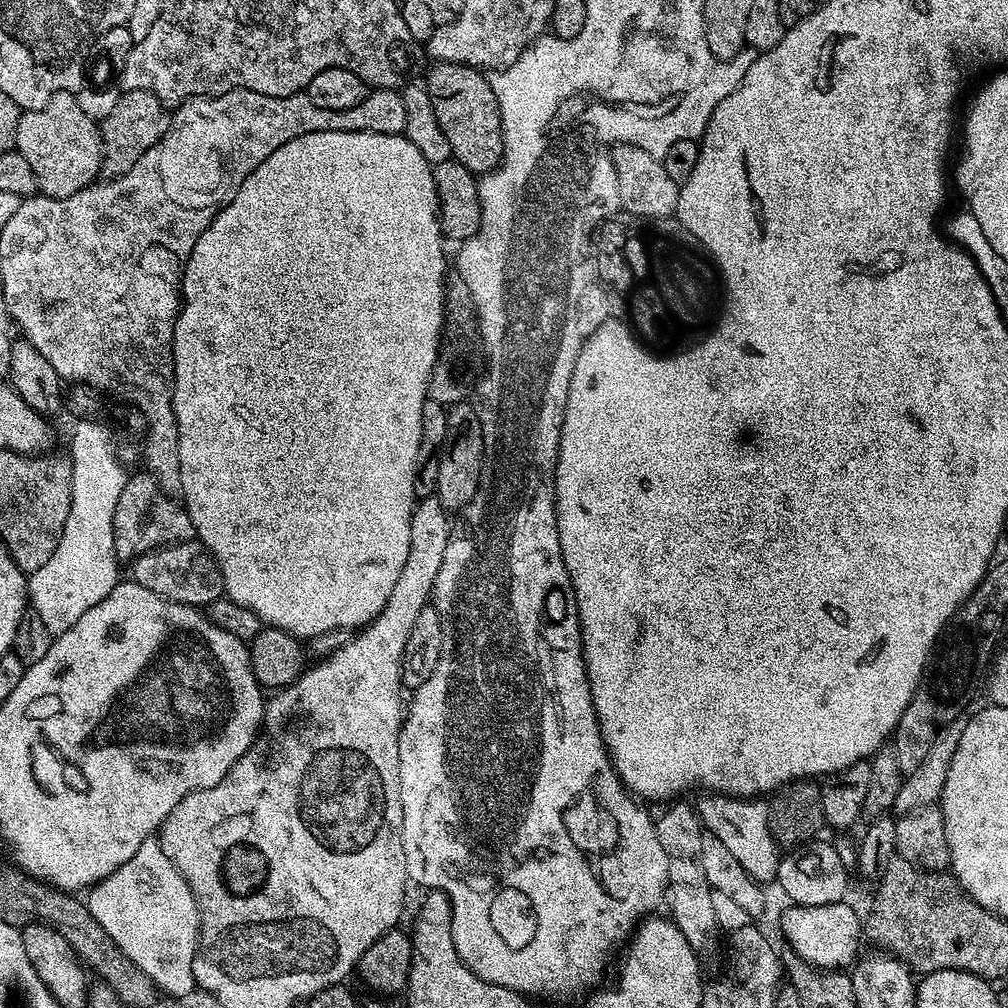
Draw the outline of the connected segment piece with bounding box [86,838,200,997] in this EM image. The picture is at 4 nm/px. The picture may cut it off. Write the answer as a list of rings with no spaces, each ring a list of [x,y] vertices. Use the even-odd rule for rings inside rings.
[[[152,839],[152,852],[144,852],[144,844],[138,846],[130,862],[122,862],[114,874],[100,881],[87,893],[86,903],[90,914],[98,918],[98,926],[102,926],[102,930],[114,938],[126,958],[130,958],[140,970],[148,974],[157,989],[163,993],[172,991],[173,997],[197,991],[192,967],[200,938],[200,908],[184,875],[176,869],[174,862],[170,862],[170,858],[166,858],[159,839]],[[140,892],[148,892],[148,900],[156,900],[156,908],[140,908]]]

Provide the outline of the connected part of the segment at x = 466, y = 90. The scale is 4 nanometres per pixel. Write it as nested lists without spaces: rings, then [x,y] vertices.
[[[466,64],[455,65],[456,88],[431,89],[434,114],[442,134],[450,138],[453,157],[464,164],[472,173],[491,172],[499,166],[506,150],[500,141],[499,125],[502,124],[494,91],[484,74],[473,70]]]

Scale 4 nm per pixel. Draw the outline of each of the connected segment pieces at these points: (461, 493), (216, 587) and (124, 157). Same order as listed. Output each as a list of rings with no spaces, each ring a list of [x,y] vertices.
[[[472,402],[453,404],[448,408],[446,418],[445,441],[438,459],[438,482],[436,483],[436,496],[442,506],[450,514],[459,513],[467,509],[468,503],[480,485],[480,475],[485,471],[486,454],[484,454],[484,424],[476,413]]]
[[[181,538],[163,546],[149,548],[131,561],[130,568],[131,579],[141,584],[144,590],[154,590],[154,594],[158,594],[162,600],[205,606],[204,604],[212,604],[219,596],[225,595],[224,579],[218,562],[208,547],[195,538]]]
[[[121,91],[118,106],[114,106],[114,111],[106,114],[106,118],[99,125],[100,138],[104,142],[103,175],[115,178],[129,172],[138,162],[138,158],[142,158],[142,154],[146,154],[146,150],[150,150],[150,146],[154,146],[163,138],[168,129],[169,119],[169,109],[153,92]]]

